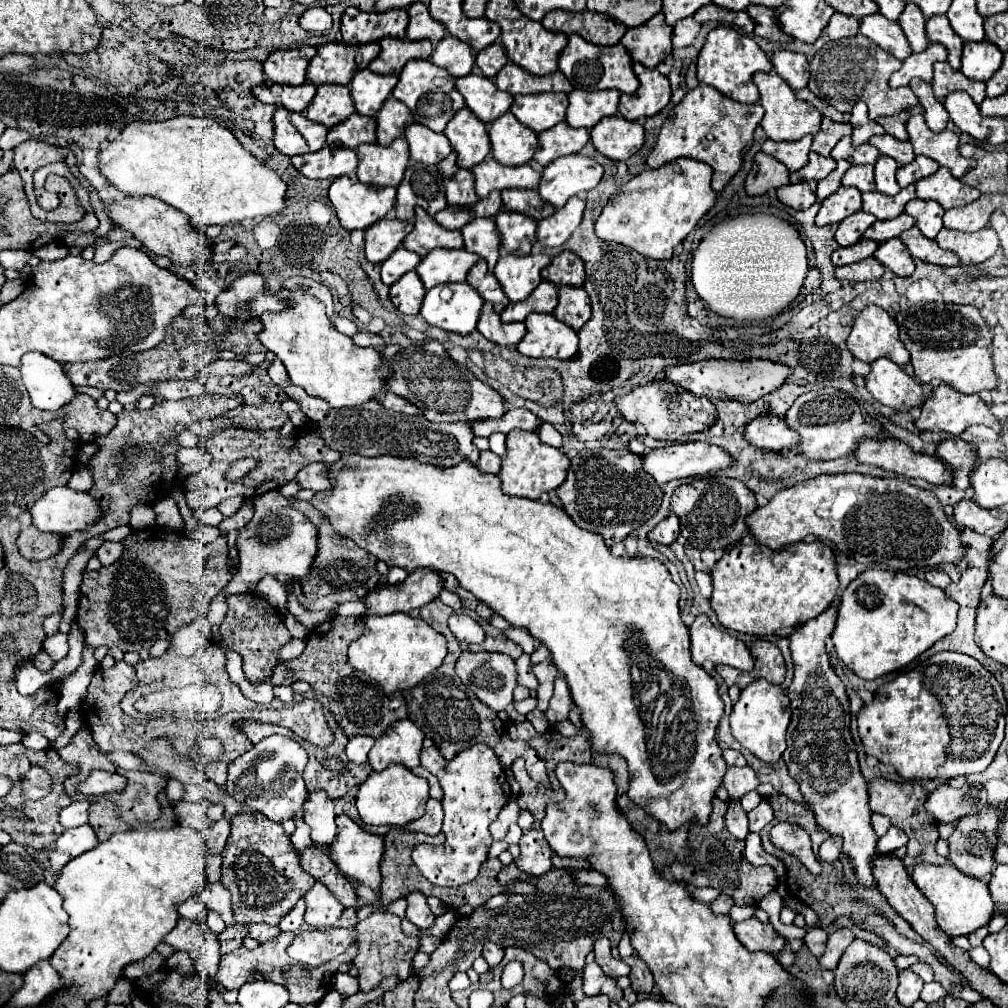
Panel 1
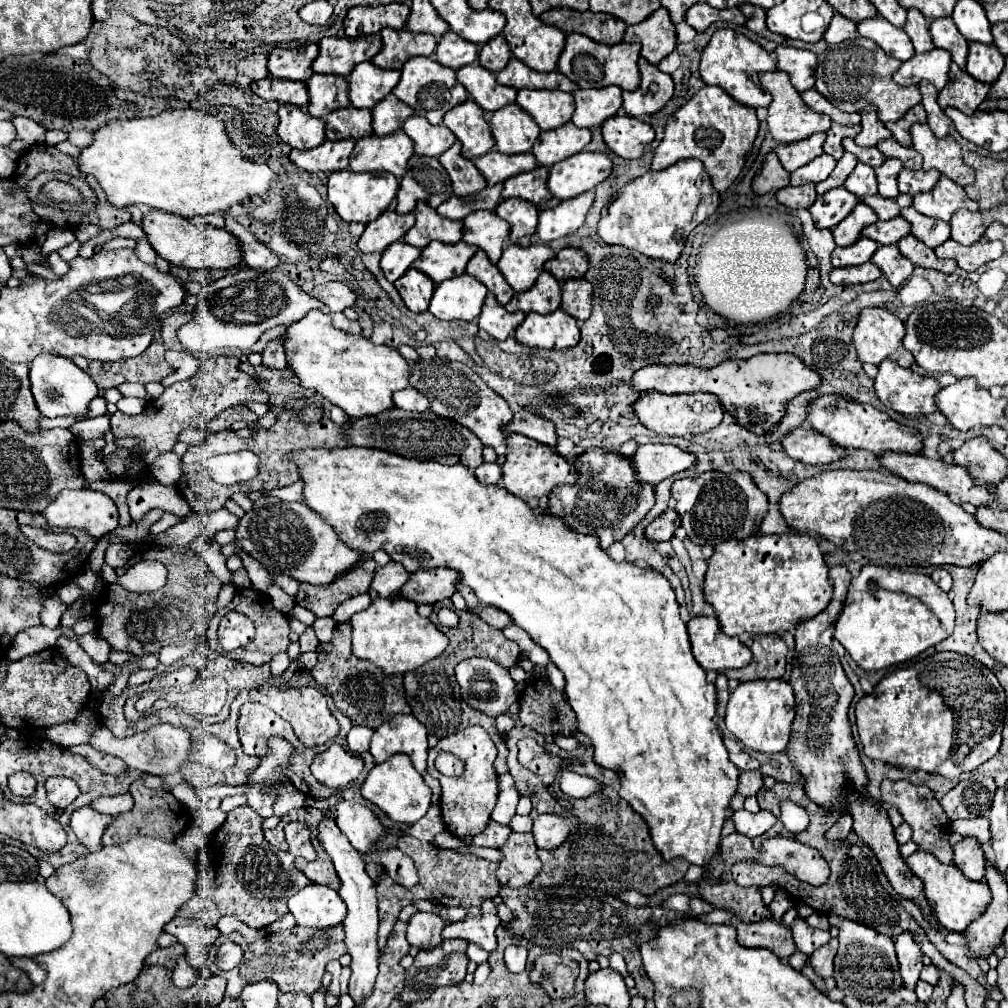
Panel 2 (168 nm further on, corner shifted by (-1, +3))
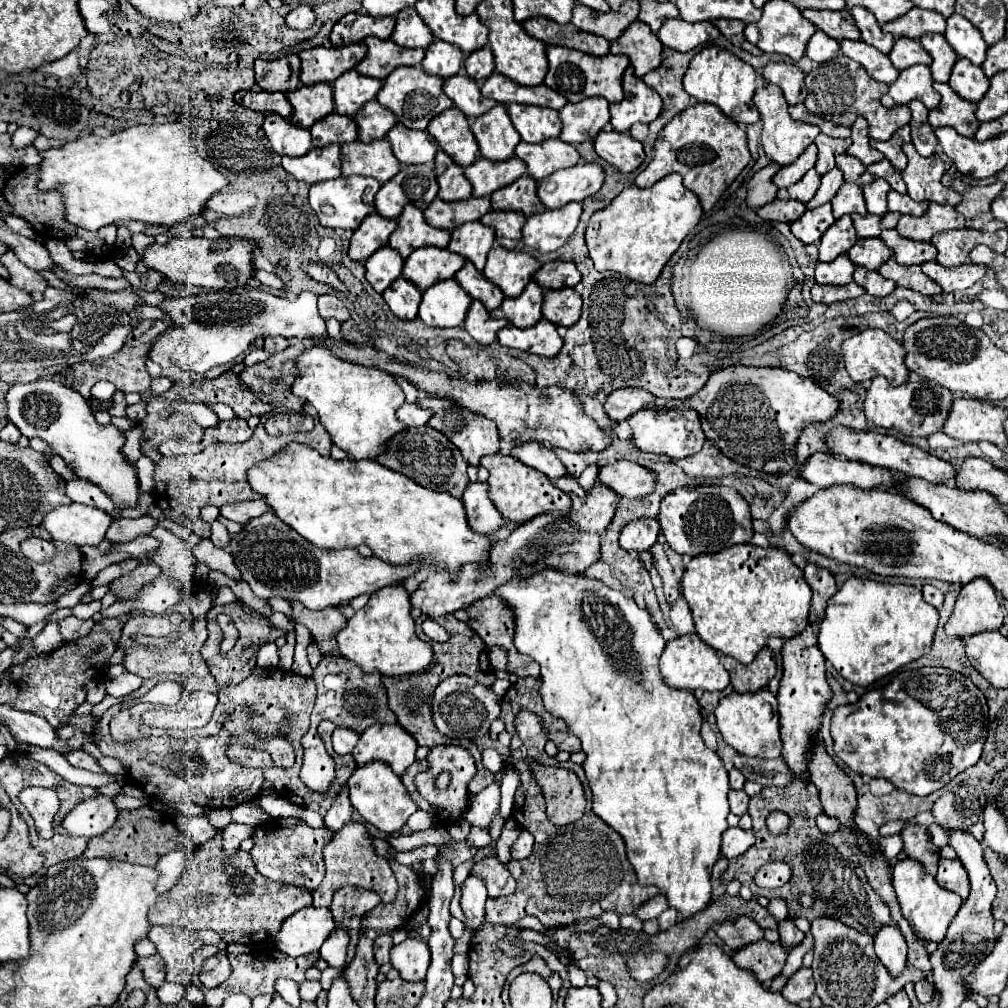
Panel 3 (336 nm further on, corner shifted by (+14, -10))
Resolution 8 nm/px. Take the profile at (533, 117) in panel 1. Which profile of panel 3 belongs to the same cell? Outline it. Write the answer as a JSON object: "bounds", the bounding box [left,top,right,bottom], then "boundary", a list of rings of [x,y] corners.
{"bounds":[507,104,561,142],"boundary":[[[509,104],[507,112],[519,136],[525,142],[543,142],[561,134],[559,112],[553,108],[539,108],[529,104]]]}

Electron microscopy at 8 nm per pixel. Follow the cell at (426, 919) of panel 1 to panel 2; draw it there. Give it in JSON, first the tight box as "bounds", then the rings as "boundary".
{"bounds":[408,911,444,949],"boundary":[[[416,911],[412,919],[408,921],[408,941],[410,945],[416,945],[420,949],[432,949],[442,943],[440,931],[444,927],[444,921],[434,913]]]}

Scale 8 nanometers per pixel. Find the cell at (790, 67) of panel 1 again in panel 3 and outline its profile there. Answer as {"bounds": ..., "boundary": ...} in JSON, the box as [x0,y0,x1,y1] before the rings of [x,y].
{"bounds":[763,62,807,104],"boundary":[[[771,62],[763,68],[763,78],[765,82],[777,84],[783,94],[785,100],[789,104],[799,104],[805,100],[807,90],[805,90],[805,74],[795,66],[795,64],[783,64],[783,62]]]}

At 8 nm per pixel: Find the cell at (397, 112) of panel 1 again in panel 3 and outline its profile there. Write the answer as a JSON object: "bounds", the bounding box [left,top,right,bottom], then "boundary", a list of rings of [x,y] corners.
{"bounds":[353,100,397,142],"boundary":[[[369,100],[357,114],[353,116],[357,122],[357,134],[361,142],[373,142],[387,136],[387,132],[397,124],[397,118],[391,110],[383,108],[377,100]]]}

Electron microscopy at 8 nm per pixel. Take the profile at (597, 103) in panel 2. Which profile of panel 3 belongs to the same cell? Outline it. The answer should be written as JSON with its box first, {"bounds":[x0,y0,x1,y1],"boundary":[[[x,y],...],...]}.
{"bounds":[559,98,609,144],"boundary":[[[585,98],[577,104],[567,102],[559,110],[559,116],[563,122],[559,138],[569,144],[579,144],[593,140],[609,122],[609,102],[605,98]]]}

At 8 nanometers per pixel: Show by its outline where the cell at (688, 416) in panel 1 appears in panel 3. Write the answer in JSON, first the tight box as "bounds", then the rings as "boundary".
{"bounds":[629,410,705,460],"boundary":[[[641,410],[629,418],[633,438],[639,450],[663,454],[673,460],[697,454],[705,444],[705,434],[701,430],[701,420],[695,410]]]}

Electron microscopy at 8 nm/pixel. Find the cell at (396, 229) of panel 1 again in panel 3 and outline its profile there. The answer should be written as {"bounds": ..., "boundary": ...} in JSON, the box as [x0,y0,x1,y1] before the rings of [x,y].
{"bounds":[349,214,397,262],"boundary":[[[369,214],[351,236],[349,258],[365,262],[373,252],[377,252],[389,242],[389,236],[395,230],[397,230],[397,220],[383,218],[379,214]]]}

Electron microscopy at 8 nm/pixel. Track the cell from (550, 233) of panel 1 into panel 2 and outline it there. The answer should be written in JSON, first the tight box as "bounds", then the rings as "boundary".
{"bounds":[536,191,594,243],"boundary":[[[588,191],[588,193],[582,193],[574,199],[562,201],[554,209],[542,211],[540,221],[538,221],[538,229],[536,229],[540,241],[548,243],[548,241],[560,239],[568,233],[574,233],[584,223],[584,217],[586,217],[592,201],[594,201],[594,193]]]}

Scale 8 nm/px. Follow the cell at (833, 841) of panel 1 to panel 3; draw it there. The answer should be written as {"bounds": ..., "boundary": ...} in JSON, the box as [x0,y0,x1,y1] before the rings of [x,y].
{"bounds":[817,812,839,834],"boundary":[[[821,812],[819,816],[817,816],[817,826],[825,832],[825,834],[835,834],[837,830],[839,830],[839,820],[837,818],[833,818],[833,816],[827,816],[825,812]]]}

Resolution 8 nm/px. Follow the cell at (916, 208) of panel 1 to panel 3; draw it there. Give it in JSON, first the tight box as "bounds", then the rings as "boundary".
{"bounds":[881,230,937,266],"boundary":[[[883,230],[881,240],[885,242],[885,246],[889,246],[893,250],[895,260],[903,266],[923,264],[923,262],[929,262],[929,260],[937,258],[937,250],[935,250],[933,244],[907,240],[897,230]]]}

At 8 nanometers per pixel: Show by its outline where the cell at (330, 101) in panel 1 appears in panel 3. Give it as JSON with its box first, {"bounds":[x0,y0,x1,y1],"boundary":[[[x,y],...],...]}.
{"bounds":[285,84,335,128],"boundary":[[[313,84],[313,86],[301,86],[293,92],[285,94],[287,100],[293,106],[291,124],[311,128],[317,120],[325,118],[335,110],[333,102],[333,88],[329,84]]]}

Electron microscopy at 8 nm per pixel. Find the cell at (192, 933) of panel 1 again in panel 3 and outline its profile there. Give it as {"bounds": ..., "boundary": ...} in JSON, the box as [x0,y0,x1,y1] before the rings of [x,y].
{"bounds":[147,926,225,986],"boundary":[[[151,926],[147,938],[157,946],[157,952],[167,966],[167,982],[177,982],[181,986],[191,984],[191,958],[193,952],[205,944],[215,944],[225,950],[225,942],[211,930],[185,930],[175,926]]]}

